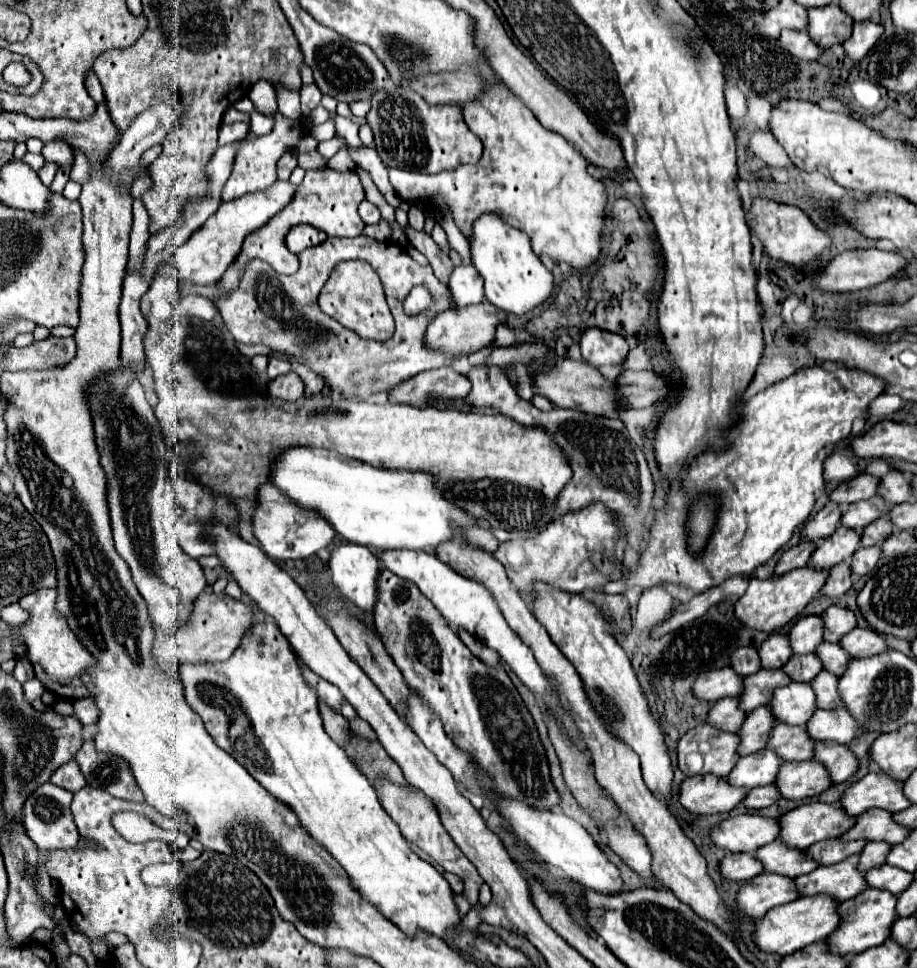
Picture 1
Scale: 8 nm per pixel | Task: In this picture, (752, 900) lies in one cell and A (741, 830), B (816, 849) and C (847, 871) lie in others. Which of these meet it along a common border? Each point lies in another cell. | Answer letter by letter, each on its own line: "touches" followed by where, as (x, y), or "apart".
A: apart
B: apart
C: touches (795, 888)

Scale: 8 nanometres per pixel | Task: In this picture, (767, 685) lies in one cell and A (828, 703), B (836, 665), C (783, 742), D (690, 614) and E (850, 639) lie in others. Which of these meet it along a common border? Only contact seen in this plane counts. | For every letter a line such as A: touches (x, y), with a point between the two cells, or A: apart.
A: apart
B: apart
C: apart
D: apart
E: apart

